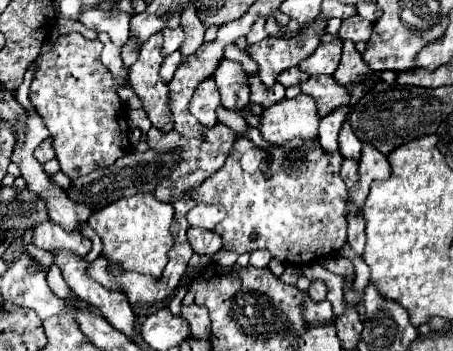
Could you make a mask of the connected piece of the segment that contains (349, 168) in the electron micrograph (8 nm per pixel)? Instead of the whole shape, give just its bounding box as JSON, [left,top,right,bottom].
[340,159,358,187]

